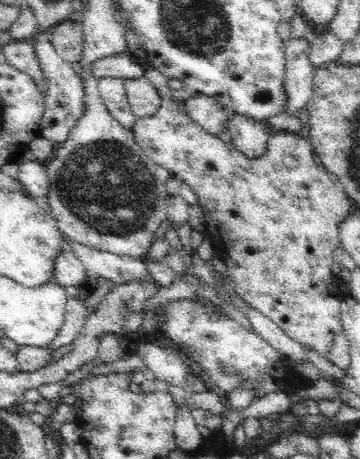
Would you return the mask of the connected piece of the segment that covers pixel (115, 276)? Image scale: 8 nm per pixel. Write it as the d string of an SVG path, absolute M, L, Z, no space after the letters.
M69 239L63 240L63 245L83 263L87 279L94 276L103 277L117 285L132 284L151 289L154 294L164 289L151 278L142 257L113 254L108 250L88 249Z

